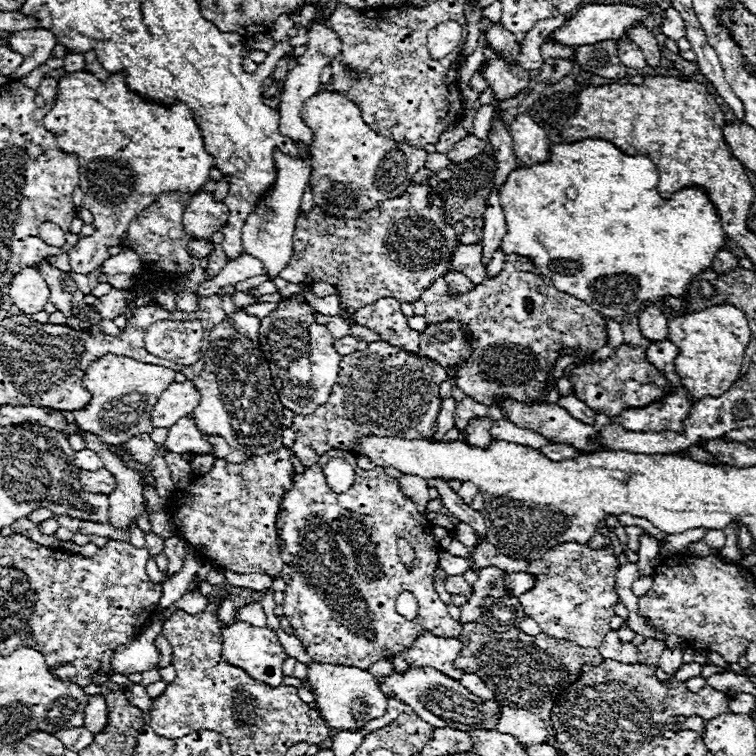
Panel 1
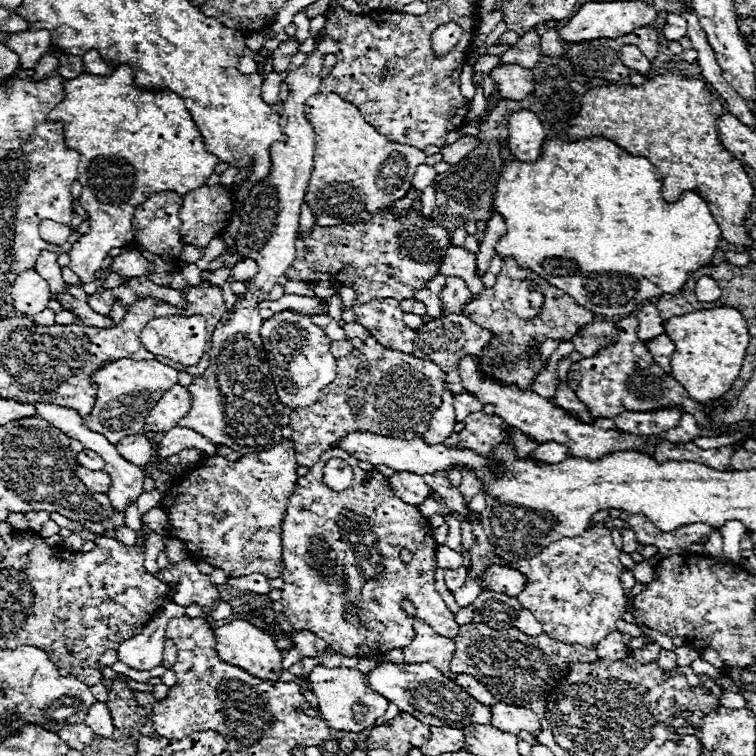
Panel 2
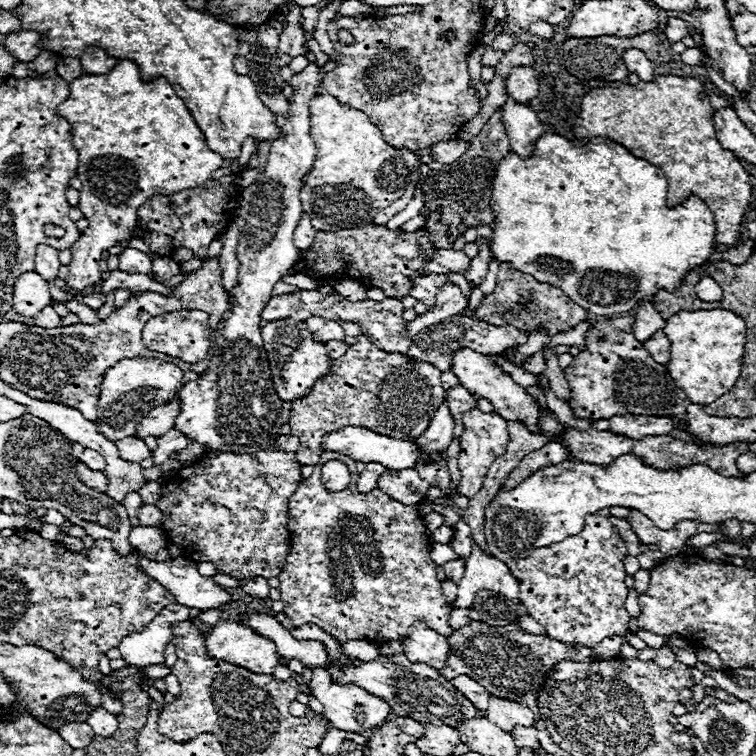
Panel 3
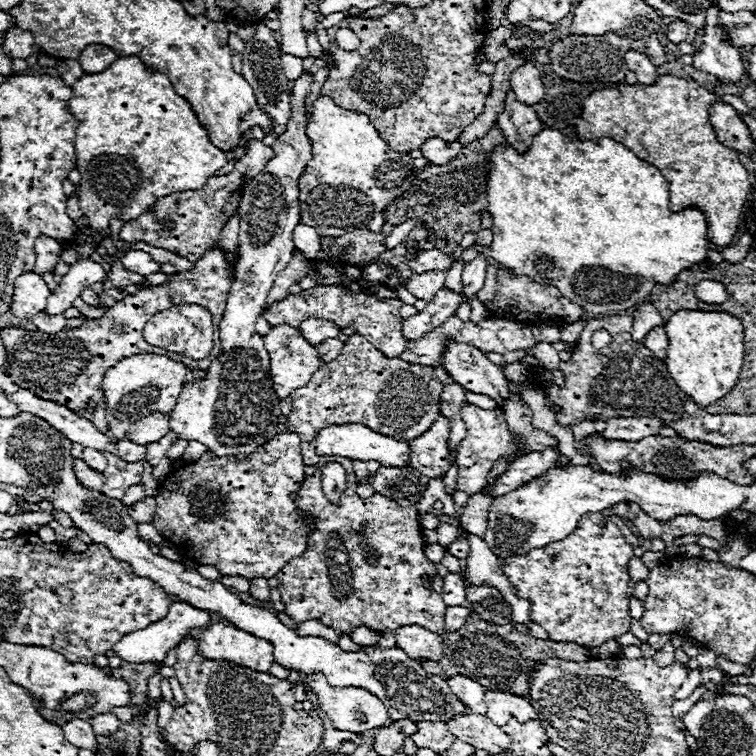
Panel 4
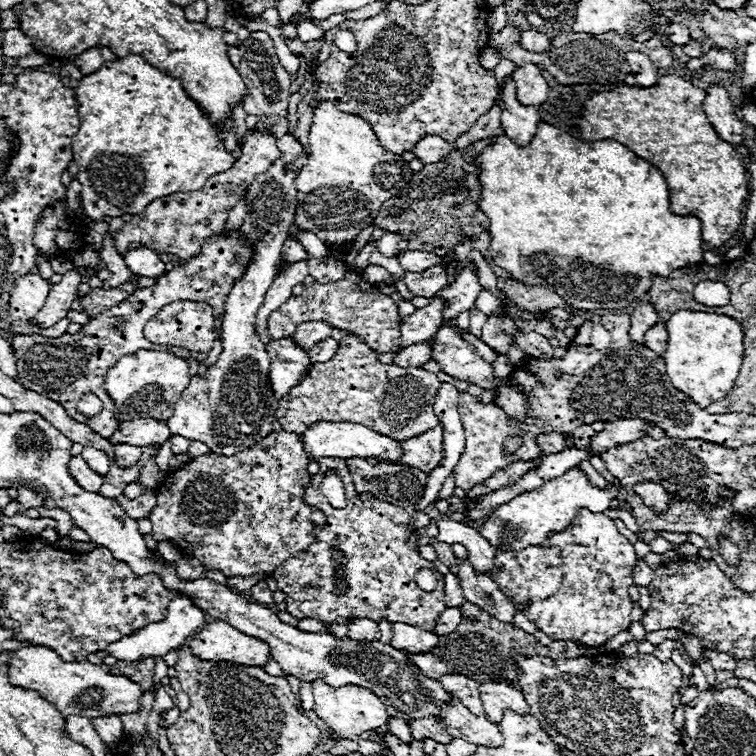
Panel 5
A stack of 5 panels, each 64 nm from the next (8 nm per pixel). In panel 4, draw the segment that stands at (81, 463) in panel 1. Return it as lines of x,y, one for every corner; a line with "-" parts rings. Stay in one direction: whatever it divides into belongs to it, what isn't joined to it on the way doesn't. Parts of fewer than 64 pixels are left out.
84,448
82,460
84,460
88,466
94,466
94,470
98,470
98,472
104,472
106,466
108,466
108,460
104,458
104,454
102,454
100,450
94,450
94,448

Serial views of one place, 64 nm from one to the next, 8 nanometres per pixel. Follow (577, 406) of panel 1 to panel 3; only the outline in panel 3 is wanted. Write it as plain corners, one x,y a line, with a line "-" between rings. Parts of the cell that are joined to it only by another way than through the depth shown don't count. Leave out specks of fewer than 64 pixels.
544,348
544,358
546,358
546,380
550,384
550,390
560,398
560,400
568,400
568,382
562,374
562,368
558,364
558,354
552,348

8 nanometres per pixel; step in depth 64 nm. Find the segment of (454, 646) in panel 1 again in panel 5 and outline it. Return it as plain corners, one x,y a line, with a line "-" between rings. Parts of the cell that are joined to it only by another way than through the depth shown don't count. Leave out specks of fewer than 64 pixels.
394,622
390,644
398,646
398,650
432,650
438,644
438,636
418,626

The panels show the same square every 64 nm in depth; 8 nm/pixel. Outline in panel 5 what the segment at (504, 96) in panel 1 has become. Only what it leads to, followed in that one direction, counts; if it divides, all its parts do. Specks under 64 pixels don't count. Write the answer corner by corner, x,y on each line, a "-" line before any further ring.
526,64
512,72
512,80
516,84
518,100
526,106
540,106
548,98
548,82
542,72
534,64

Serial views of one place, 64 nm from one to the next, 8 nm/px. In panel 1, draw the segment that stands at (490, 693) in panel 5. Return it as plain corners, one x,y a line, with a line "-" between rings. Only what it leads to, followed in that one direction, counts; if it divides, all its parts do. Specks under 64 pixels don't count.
500,706
500,718
496,722
496,730
502,730
504,734
514,734
514,738
518,738
528,746
544,744
548,736
546,724
536,714
510,706

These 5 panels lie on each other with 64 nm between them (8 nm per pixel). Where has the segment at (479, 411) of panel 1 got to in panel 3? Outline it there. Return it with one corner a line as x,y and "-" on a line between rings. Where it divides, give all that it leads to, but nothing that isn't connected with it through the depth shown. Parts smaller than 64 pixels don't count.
456,386
456,388
446,390
446,404
450,408
450,414
454,416
454,438
460,438
462,432
464,432
462,414
466,410
476,408
476,400
474,400
474,396
466,388

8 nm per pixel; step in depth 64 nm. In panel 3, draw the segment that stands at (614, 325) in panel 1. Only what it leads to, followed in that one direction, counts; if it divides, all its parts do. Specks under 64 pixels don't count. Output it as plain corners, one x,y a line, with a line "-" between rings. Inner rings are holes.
580,322
574,328
566,330
566,332
558,332
552,336
552,340
546,344
550,348
556,348
558,344
566,344
566,346
576,346
576,348
584,348
584,334
588,332
590,324
588,322
-
538,350
537,353
525,360
524,369
534,375
539,375
544,372
546,361
545,358
542,358
542,350

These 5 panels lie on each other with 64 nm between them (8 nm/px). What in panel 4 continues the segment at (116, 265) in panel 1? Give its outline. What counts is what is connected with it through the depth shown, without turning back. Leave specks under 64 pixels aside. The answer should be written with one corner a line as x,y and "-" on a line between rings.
130,250
122,254
122,264
126,266
126,270
148,276
154,272
160,272
160,264
154,262
154,258
148,252
142,250

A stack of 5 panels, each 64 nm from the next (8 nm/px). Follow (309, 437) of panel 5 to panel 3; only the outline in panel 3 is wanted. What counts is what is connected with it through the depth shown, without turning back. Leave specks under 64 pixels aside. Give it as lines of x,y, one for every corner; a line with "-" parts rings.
346,426
338,432
330,432
324,436
322,440
322,450
324,452
340,452
346,454
350,458
354,458
356,462
378,462
390,470
404,470
404,468
414,468
416,464
416,454
418,454
418,446
410,440
398,440
398,438
390,438
384,434
376,434
368,428
362,426

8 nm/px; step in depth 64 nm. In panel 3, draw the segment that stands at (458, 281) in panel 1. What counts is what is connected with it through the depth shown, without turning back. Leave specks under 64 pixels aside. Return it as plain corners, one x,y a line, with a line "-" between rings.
448,282
446,286
440,288
434,306
430,306
426,314
420,314
420,316
416,316
412,322
406,322
408,336
414,338
414,336
418,336
418,332
422,332
424,328
428,328
428,326
432,326
432,324
438,324
438,322
446,320
448,316
460,314
464,308
466,308
466,296
460,292
458,286
454,286
454,284

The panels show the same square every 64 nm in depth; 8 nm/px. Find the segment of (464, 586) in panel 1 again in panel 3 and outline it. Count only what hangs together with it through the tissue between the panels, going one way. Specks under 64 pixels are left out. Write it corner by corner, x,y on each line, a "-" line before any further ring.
450,560
444,564
444,570
446,570
446,578
452,578
454,582
458,582
464,574
464,560

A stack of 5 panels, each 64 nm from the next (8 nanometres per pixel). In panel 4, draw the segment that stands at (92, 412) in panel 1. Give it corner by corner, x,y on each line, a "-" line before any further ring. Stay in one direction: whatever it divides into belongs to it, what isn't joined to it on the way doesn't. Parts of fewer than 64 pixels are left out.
134,354
122,358
114,368
104,376
104,394
106,394
106,412
110,418
110,432
116,438
130,428
132,420
150,416
152,412
170,414
178,402
178,396
186,384
188,368
182,362
170,360
164,354

